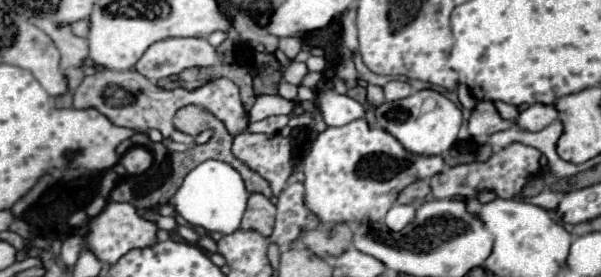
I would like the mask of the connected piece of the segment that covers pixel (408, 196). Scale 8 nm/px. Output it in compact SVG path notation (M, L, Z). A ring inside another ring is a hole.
M424 179L410 183L406 189L400 191L398 203L420 203L420 201L424 201L430 195L430 187L428 185L430 183L424 181Z

